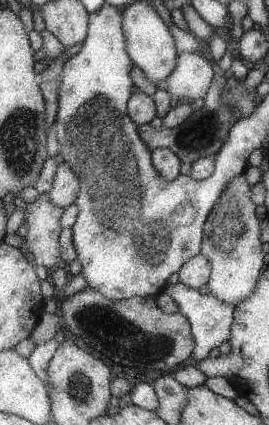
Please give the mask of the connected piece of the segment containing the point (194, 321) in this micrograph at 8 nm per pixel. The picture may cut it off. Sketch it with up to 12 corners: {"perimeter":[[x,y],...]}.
{"perimeter":[[181,282],[163,291],[189,322],[190,356],[228,342],[233,306]]}

